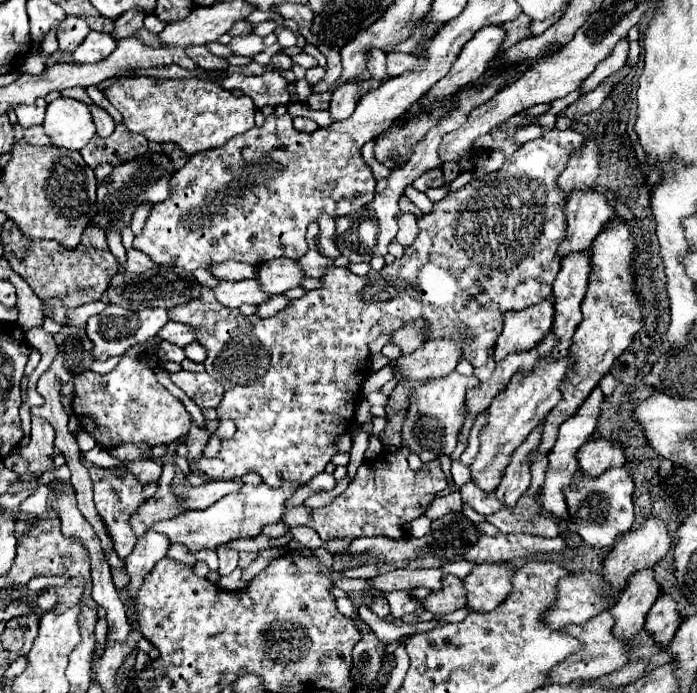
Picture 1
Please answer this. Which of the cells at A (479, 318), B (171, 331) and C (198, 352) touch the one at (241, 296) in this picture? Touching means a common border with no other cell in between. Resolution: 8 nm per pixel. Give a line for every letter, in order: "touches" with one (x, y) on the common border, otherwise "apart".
A: touches (220, 302)
B: apart
C: apart

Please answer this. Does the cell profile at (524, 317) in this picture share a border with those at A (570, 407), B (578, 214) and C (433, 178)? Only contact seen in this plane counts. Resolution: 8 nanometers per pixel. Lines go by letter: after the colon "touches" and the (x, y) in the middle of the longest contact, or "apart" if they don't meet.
A: apart
B: apart
C: apart

